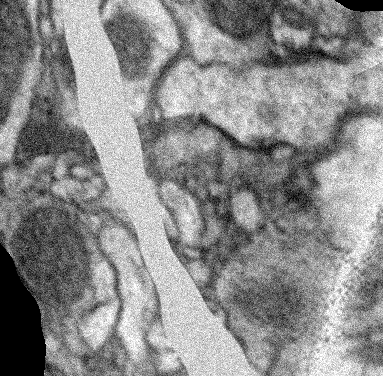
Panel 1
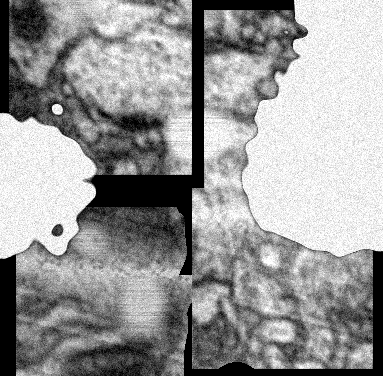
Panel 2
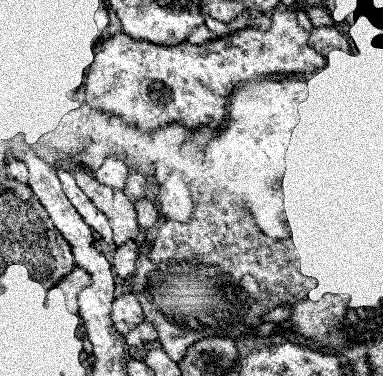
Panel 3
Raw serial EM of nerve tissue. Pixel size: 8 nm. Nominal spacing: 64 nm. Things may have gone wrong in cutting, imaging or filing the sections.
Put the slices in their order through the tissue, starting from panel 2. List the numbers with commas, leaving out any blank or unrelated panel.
2, 1, 3

